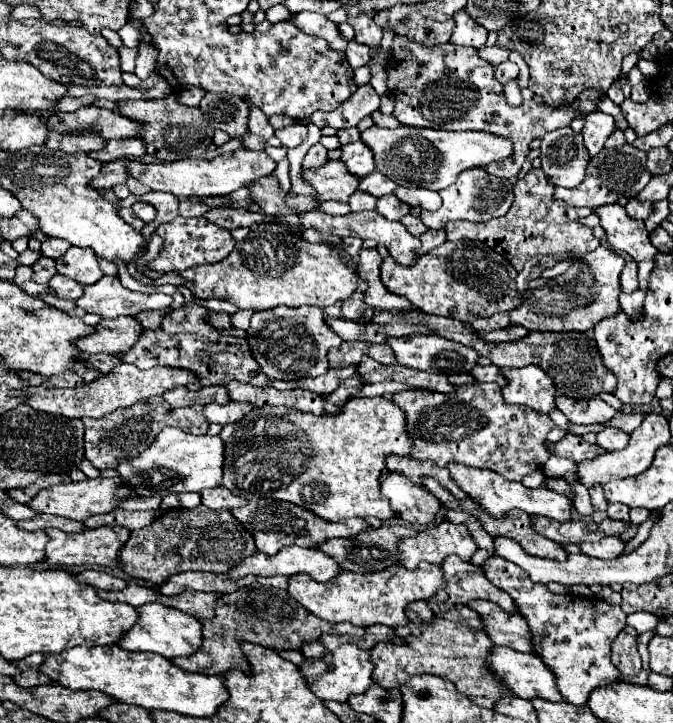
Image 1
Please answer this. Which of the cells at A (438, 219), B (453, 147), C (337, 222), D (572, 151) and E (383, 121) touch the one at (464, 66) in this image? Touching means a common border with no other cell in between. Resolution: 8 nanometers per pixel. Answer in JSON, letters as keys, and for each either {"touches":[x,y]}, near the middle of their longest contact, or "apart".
{"A":{"touches":[494,175]},"B":{"touches":[500,136]},"C":"apart","D":{"touches":[554,130]},"E":{"touches":[397,120]}}

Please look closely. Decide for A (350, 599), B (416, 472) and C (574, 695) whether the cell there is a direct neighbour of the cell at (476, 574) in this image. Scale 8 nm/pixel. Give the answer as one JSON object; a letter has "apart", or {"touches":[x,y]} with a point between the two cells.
{"A":{"touches":[444,576]},"B":"apart","C":{"touches":[499,588]}}

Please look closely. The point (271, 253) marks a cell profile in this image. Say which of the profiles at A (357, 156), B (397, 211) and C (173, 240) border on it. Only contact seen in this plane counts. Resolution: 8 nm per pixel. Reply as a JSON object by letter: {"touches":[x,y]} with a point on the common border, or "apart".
{"A":"apart","B":"apart","C":{"touches":[227,256]}}

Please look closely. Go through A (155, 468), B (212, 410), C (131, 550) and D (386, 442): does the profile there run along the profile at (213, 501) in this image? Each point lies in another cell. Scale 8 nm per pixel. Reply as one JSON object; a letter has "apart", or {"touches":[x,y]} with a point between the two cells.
{"A":{"touches":[209,487]},"B":"apart","C":{"touches":[214,509]},"D":{"touches":[234,493]}}

